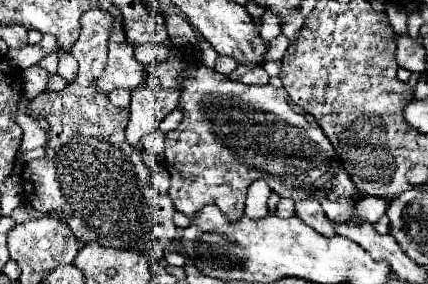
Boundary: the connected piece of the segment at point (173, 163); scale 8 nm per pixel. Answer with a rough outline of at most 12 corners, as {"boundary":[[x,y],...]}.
{"boundary":[[199,62],[165,136],[169,196],[243,216],[249,184],[361,200],[285,88]]}

